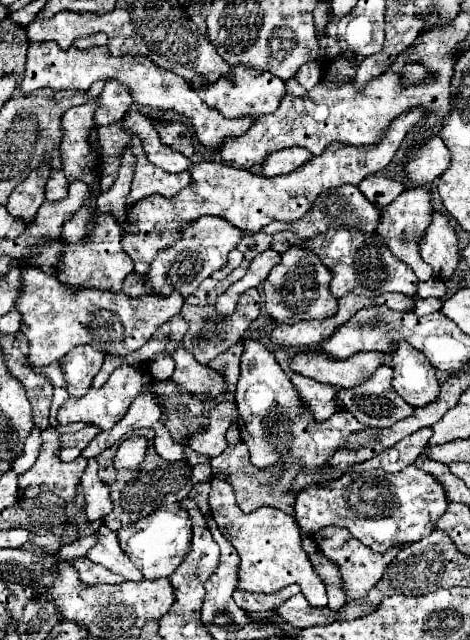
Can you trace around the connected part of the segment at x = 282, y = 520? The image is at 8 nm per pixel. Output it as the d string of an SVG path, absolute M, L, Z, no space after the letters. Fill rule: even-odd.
M212 478L210 484L210 512L224 538L236 548L240 556L236 590L272 594L290 584L298 584L310 604L320 608L326 606L326 586L322 580L318 580L318 576L314 576L314 568L310 568L308 554L300 546L300 530L296 520L274 508L260 508L258 512L244 514L236 504L234 488L226 480Z

